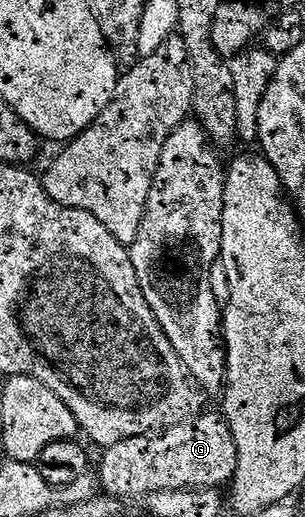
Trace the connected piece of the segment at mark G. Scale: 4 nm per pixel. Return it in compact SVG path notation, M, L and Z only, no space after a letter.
M209 414L195 416L188 423L170 428L166 432L137 436L131 440L125 440L123 444L115 444L105 453L106 457L103 458L102 468L100 468L105 491L115 498L122 496L148 498L153 492L164 490L221 489L222 484L229 485L238 474L238 441L230 431L229 423L221 415L218 416L209 416Z

